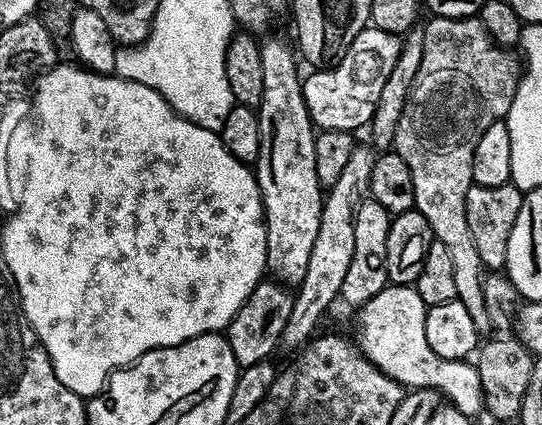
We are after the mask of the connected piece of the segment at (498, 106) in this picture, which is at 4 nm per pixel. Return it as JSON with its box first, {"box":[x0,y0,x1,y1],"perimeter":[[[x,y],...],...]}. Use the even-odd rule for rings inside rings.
{"box":[392,16,524,334],"perimeter":[[[434,16],[424,24],[422,33],[424,58],[420,58],[420,71],[412,82],[404,114],[400,114],[392,148],[412,170],[416,212],[430,227],[434,239],[444,242],[452,258],[457,300],[468,306],[479,333],[486,334],[491,326],[482,289],[484,265],[476,254],[466,213],[468,190],[474,183],[472,154],[476,154],[480,134],[494,120],[505,120],[524,68],[519,57],[511,49],[501,48],[475,17],[457,20]]]}

